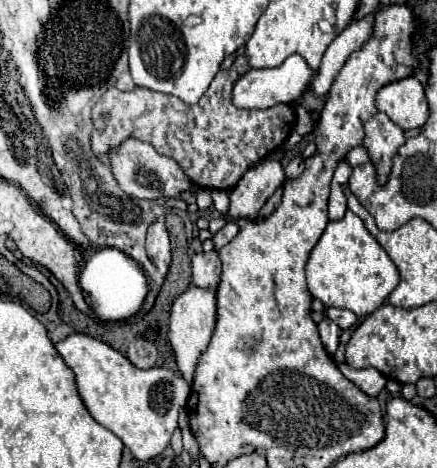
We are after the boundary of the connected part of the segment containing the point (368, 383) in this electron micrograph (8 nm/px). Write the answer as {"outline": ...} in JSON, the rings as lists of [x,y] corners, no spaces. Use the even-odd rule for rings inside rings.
{"outline":[[[337,364],[341,374],[351,380],[357,388],[361,388],[367,396],[377,396],[383,388],[385,388],[385,382],[387,378],[377,372],[375,368],[363,368],[363,370],[355,370],[355,368],[349,368],[347,364]]]}

